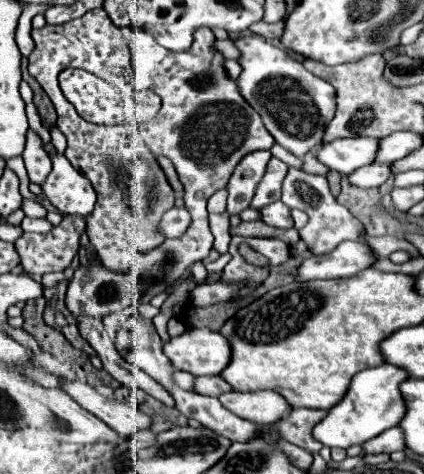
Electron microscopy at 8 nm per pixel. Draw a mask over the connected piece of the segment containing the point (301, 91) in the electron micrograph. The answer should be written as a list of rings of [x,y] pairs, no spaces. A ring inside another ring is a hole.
[[[258,35],[242,37],[236,41],[236,45],[242,51],[240,65],[244,69],[238,77],[240,93],[260,113],[266,129],[272,133],[276,143],[280,143],[294,155],[304,157],[308,151],[322,143],[326,125],[334,117],[334,87],[328,81],[306,71],[304,65],[290,57],[286,51],[278,49],[276,45]]]

